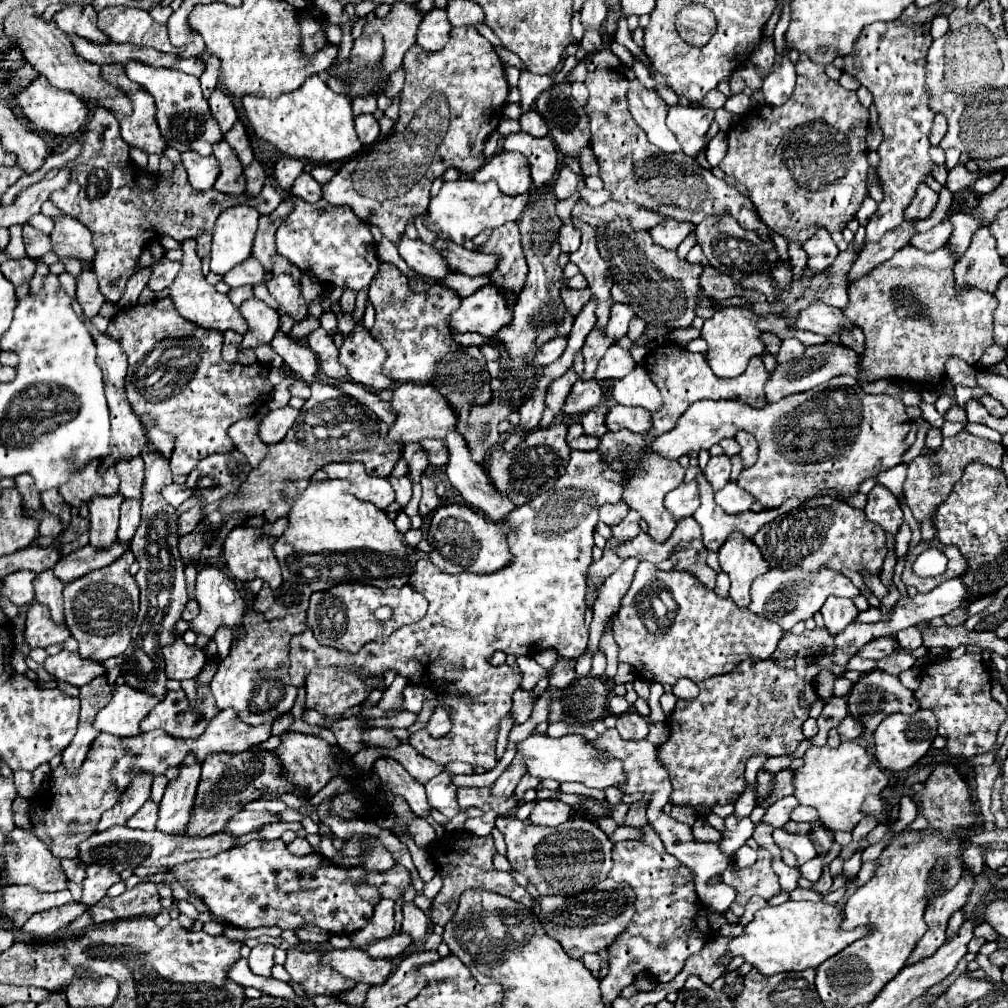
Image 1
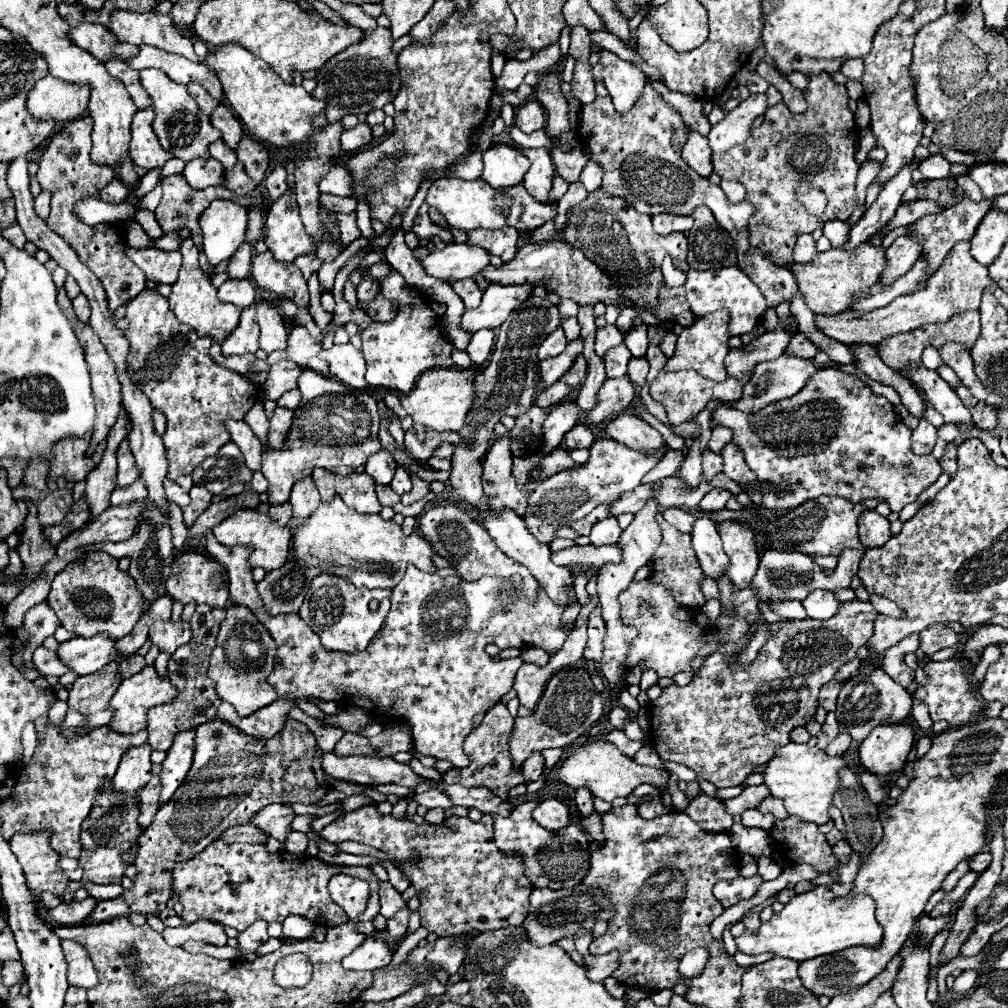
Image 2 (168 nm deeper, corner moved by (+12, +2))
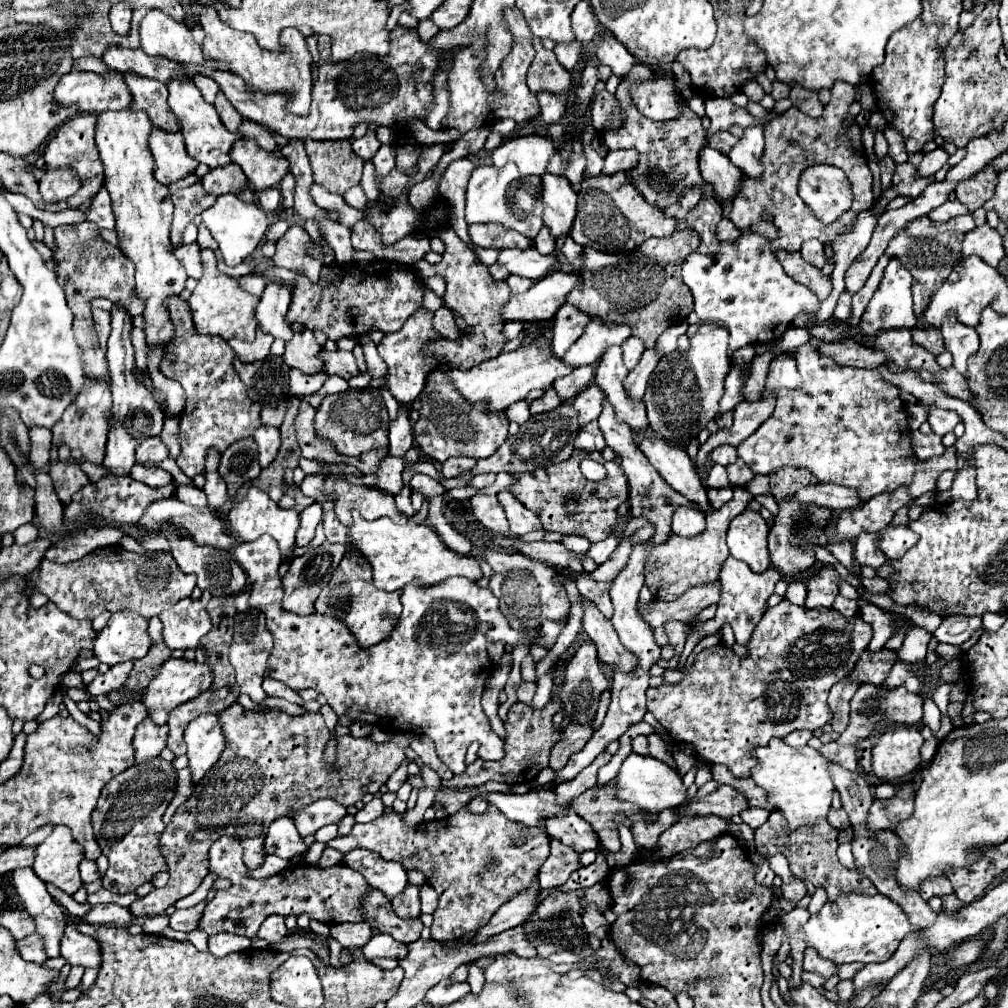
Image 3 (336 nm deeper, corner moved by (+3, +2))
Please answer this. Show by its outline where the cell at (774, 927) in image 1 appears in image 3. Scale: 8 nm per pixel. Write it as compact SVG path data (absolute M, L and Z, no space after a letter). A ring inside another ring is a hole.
M841 895L833 903L825 903L821 911L813 913L799 933L805 937L805 945L813 947L823 959L835 963L877 963L889 959L899 947L901 939L911 931L903 909L889 897L877 895Z

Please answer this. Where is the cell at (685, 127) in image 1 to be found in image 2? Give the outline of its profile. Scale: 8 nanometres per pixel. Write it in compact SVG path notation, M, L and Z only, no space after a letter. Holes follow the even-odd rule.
M688 129L688 143L684 145L684 151L682 151L686 163L696 169L702 177L710 177L714 167L712 167L712 149L708 147L708 141L706 137L702 137L700 133Z

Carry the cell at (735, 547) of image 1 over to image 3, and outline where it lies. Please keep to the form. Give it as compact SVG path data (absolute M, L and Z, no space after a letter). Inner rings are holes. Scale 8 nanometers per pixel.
M743 511L731 521L727 531L727 545L731 555L745 561L755 573L765 571L769 567L767 533L769 525L757 511Z

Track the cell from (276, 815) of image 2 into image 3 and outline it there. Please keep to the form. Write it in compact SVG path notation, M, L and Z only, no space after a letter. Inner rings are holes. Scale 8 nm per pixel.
M321 799L317 803L311 803L309 807L301 807L301 811L297 811L297 815L291 815L291 819L299 835L307 837L307 835L313 835L323 825L337 823L345 813L347 811L343 805L331 799Z

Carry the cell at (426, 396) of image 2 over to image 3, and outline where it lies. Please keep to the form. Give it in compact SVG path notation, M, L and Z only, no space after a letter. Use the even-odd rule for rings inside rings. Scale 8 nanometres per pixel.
M535 339L529 345L521 345L515 351L501 353L489 361L483 361L467 371L449 367L445 371L451 385L461 393L463 399L469 403L485 403L485 411L503 411L509 405L521 401L529 391L533 389L547 389L557 377L563 377L571 371L571 367L565 367L561 359L557 359L551 351L551 343L545 339Z

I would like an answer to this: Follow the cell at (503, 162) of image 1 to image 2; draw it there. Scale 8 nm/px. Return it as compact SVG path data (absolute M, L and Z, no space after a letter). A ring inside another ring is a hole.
M494 143L488 151L484 151L484 173L482 179L492 187L510 187L518 185L528 171L528 157L508 143Z

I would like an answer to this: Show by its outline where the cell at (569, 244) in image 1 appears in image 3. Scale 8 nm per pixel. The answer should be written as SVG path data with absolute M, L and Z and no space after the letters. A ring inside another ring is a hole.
M543 227L539 231L539 235L533 239L533 245L543 255L549 255L555 249L555 239L553 239L553 235L549 235L549 227Z

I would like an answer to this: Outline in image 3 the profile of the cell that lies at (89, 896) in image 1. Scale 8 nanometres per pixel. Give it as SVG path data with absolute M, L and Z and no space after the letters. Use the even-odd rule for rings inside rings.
M157 757L129 767L103 787L91 815L91 825L101 853L109 859L109 869L101 879L105 889L113 893L133 893L139 885L151 881L155 873L165 871L165 861L159 855L159 835L165 829L161 815L173 799L175 781L177 773L171 763Z

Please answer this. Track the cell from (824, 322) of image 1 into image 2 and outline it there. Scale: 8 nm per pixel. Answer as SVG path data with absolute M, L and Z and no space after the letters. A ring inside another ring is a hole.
M960 241L960 243L956 243L956 247L952 247L952 251L944 259L944 263L938 267L938 271L930 277L926 287L922 287L914 293L908 293L908 295L900 295L890 305L886 305L882 309L874 309L874 311L866 313L864 317L856 317L854 311L846 309L842 313L830 315L830 317L816 315L816 323L828 337L832 337L840 343L878 345L886 337L914 331L926 323L948 321L956 313L978 309L980 297L986 289L994 291L996 283L988 277L988 269L984 265L980 265L976 259L972 259L972 255L968 251L968 241Z

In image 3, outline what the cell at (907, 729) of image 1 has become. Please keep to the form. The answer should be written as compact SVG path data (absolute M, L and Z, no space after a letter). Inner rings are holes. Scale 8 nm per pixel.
M917 727L885 731L873 747L873 773L883 781L895 781L915 771L923 737Z

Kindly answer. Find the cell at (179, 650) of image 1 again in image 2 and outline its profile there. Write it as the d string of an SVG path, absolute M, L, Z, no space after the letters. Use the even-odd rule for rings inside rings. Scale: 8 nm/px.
M180 619L180 621L156 621L152 627L150 627L150 641L160 649L160 651L166 651L166 653L174 653L180 645L188 643L188 639L192 637L192 631L190 631L190 623L186 619Z

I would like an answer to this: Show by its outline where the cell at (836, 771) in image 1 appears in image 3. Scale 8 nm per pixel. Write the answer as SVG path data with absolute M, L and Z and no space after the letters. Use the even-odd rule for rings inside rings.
M773 737L769 745L755 749L759 765L753 769L753 781L763 787L769 795L769 801L785 815L789 827L815 825L819 819L827 817L831 809L831 799L835 793L835 785L829 775L831 761L825 759L817 749L803 747L791 749L783 739Z

